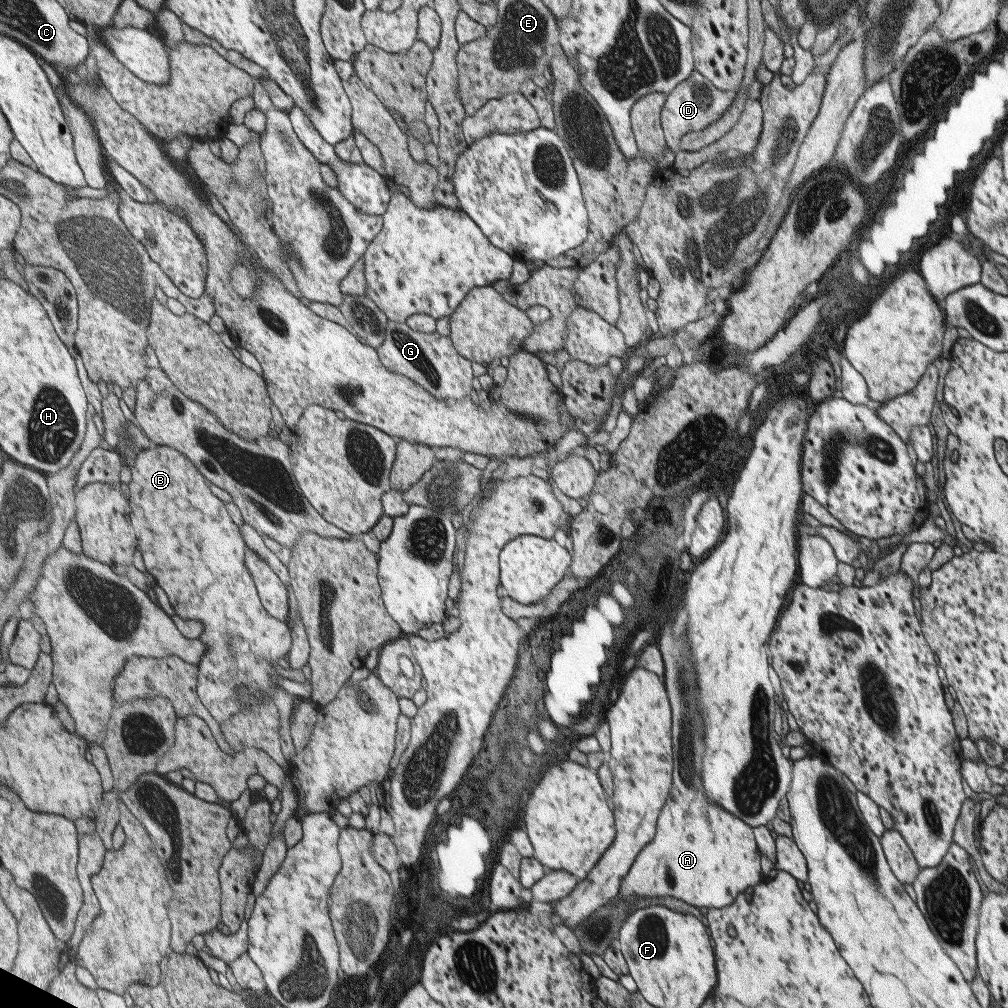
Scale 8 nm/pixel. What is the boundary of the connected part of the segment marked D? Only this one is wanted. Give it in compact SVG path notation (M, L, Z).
M697 71L692 72L687 80L680 82L671 93L666 95L665 102L659 111L659 126L663 130L665 145L674 154L680 150L679 141L685 133L701 131L718 120L723 112L734 102L736 92L718 90Z

